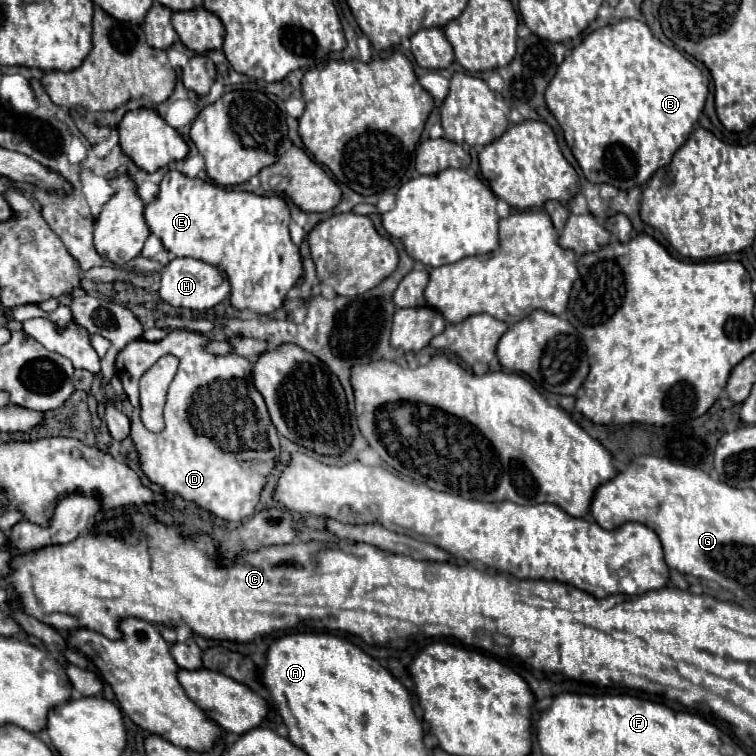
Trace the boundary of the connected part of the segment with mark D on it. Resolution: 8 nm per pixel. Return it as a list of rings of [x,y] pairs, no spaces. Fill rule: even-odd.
[[[170,331],[170,335],[158,343],[148,343],[136,339],[128,343],[116,357],[116,375],[124,385],[124,391],[134,407],[132,417],[132,443],[138,451],[140,469],[152,485],[160,485],[166,493],[178,495],[184,501],[192,501],[220,519],[242,521],[252,517],[254,507],[258,505],[262,485],[266,485],[266,469],[276,467],[280,455],[280,435],[268,417],[268,409],[260,391],[252,385],[252,361],[240,355],[212,355],[206,351],[208,337],[196,331]],[[162,355],[178,357],[178,371],[168,389],[166,407],[164,407],[164,429],[160,433],[150,433],[140,421],[140,401],[138,401],[138,381]]]

